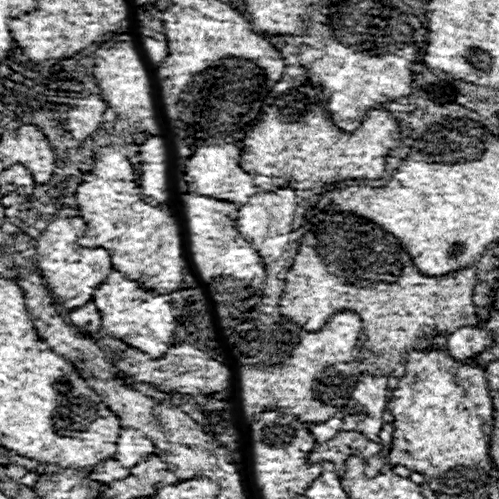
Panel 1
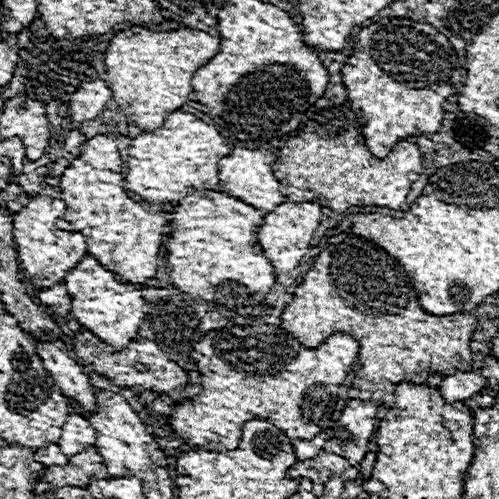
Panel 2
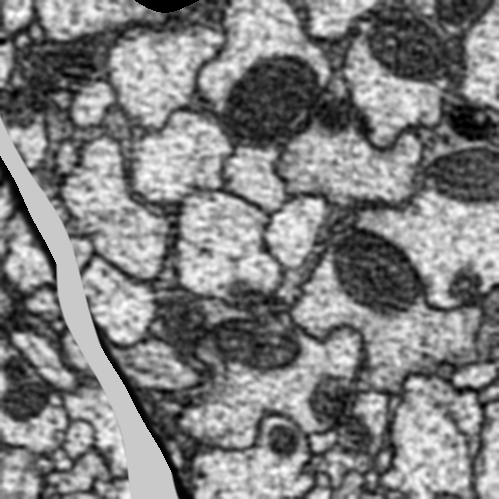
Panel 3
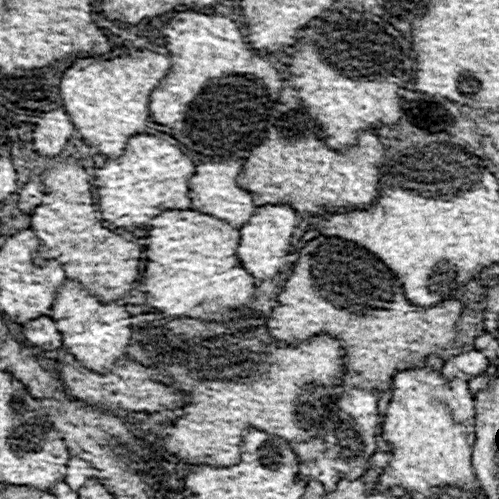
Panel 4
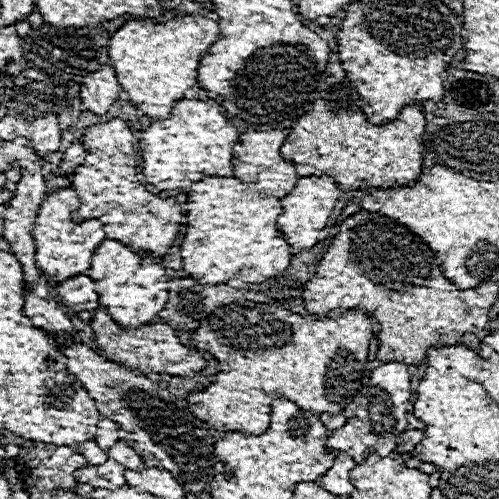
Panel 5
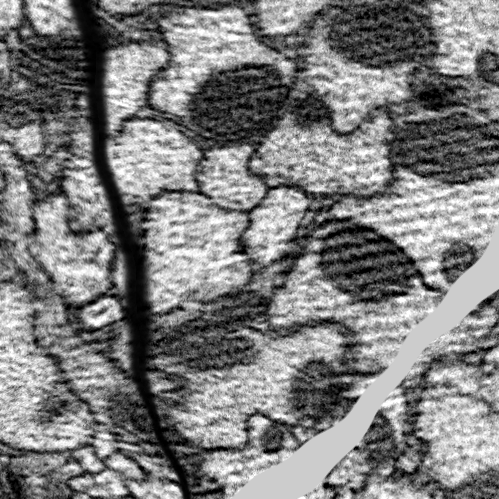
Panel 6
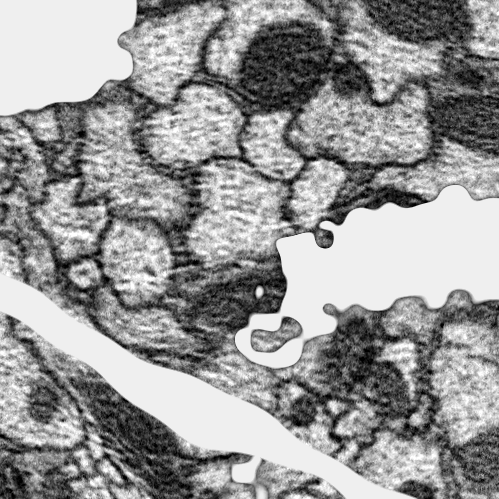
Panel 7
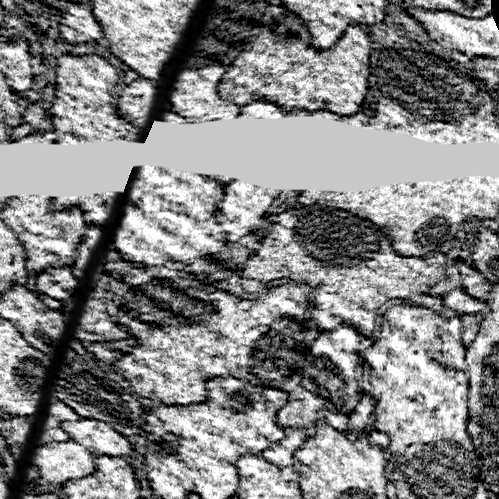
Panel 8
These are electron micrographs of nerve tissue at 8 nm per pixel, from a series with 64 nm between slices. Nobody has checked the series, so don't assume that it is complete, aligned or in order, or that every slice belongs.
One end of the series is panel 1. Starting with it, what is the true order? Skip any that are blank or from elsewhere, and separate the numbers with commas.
1, 2, 3, 4, 5, 6, 7, 8

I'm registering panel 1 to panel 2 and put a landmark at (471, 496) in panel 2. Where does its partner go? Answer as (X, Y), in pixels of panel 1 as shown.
(498, 448)

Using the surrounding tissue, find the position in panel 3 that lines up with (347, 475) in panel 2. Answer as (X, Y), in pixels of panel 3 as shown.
(362, 471)

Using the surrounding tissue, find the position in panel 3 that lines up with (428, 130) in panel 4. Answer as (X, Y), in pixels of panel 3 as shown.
(466, 134)

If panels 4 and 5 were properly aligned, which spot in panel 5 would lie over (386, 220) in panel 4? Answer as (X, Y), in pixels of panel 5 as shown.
(429, 198)

